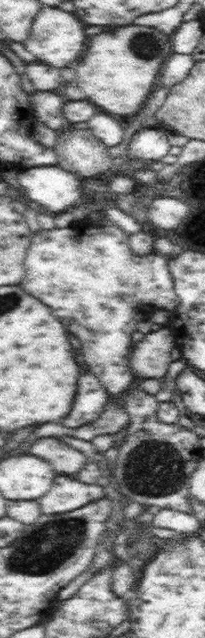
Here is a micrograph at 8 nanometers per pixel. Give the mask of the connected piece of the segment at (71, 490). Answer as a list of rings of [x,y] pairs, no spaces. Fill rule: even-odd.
[[[57,475],[54,483],[39,500],[43,514],[57,514],[78,509],[87,503],[106,496],[104,487],[98,484],[86,485],[67,475]]]

